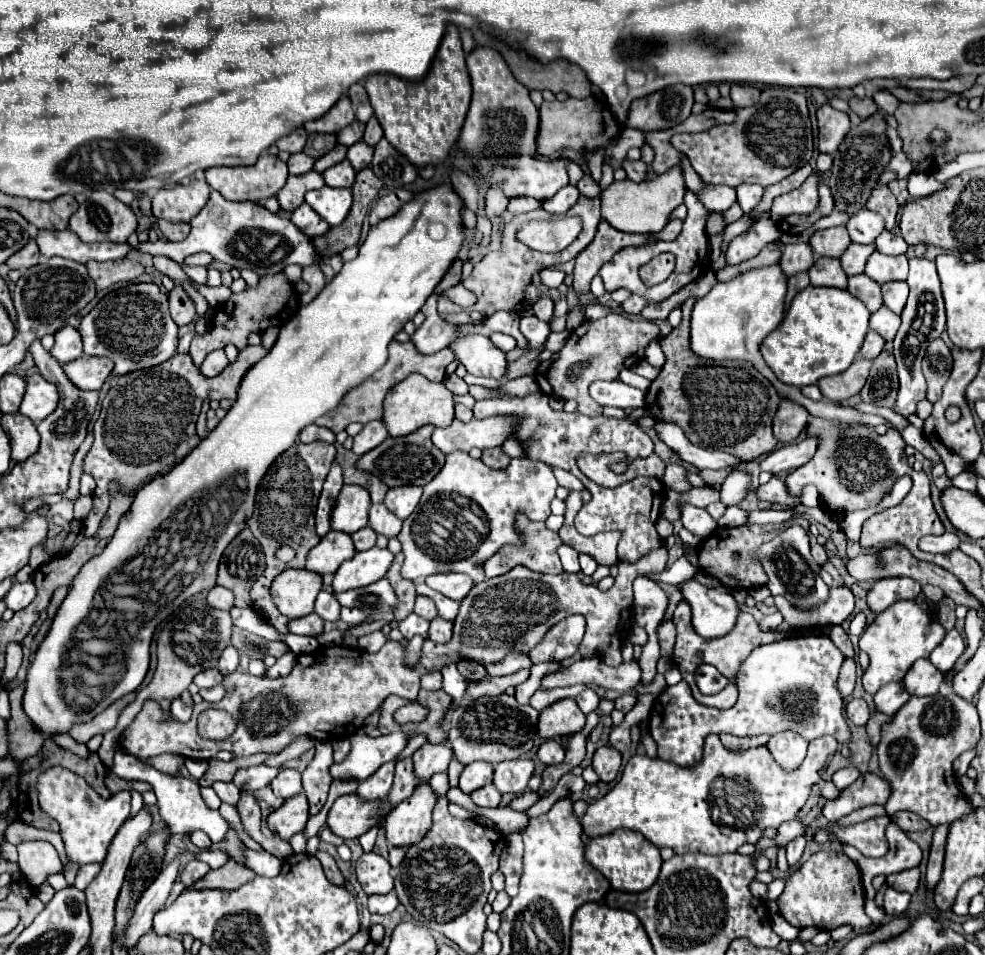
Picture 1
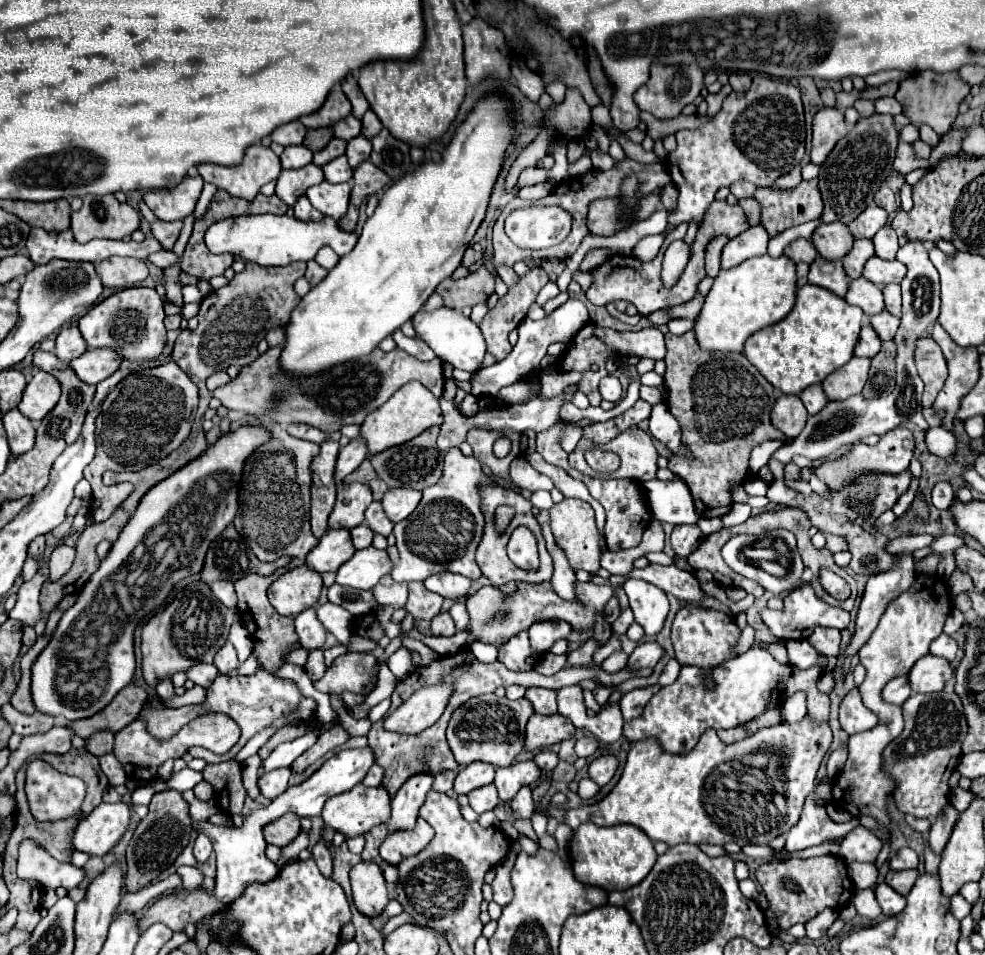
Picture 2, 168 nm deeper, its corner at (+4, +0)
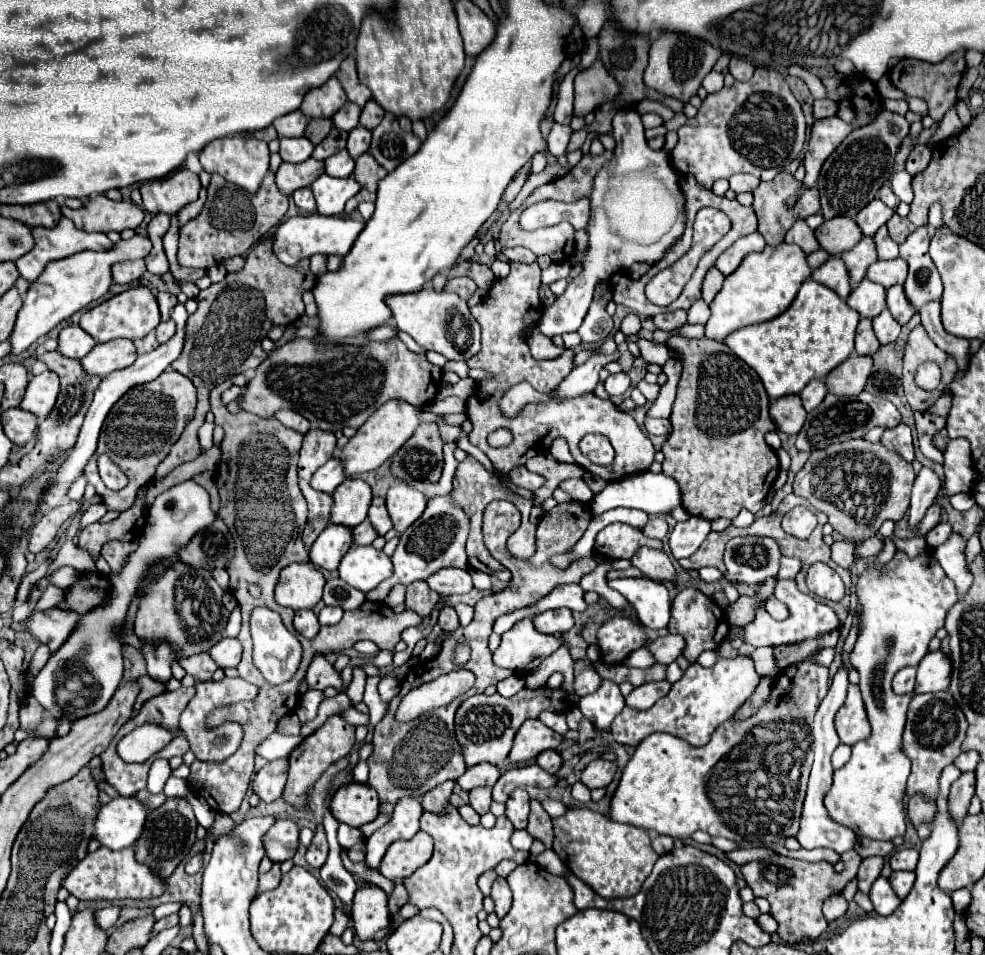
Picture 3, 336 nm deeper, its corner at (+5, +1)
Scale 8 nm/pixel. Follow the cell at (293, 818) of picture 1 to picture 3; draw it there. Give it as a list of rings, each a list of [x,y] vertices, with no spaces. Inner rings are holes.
[[[277,820],[263,836],[263,846],[271,862],[291,860],[299,846],[299,826],[293,820]]]

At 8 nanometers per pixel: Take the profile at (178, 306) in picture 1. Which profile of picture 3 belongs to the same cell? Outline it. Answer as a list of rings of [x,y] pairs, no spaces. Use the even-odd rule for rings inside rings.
[[[173,320],[161,322],[161,324],[157,326],[155,334],[157,334],[157,342],[159,342],[159,344],[165,344],[165,342],[175,334],[175,324],[173,324]]]

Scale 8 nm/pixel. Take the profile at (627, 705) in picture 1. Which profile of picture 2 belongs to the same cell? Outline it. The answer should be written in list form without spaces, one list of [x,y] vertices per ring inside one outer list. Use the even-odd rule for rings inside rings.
[[[652,685],[646,689],[634,689],[630,693],[626,693],[620,701],[620,711],[624,715],[626,721],[632,721],[636,717],[640,717],[646,707],[646,703],[652,699],[652,695],[656,695],[660,691],[660,685]]]

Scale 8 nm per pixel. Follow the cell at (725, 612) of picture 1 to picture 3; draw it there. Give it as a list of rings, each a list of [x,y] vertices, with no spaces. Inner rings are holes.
[[[639,548],[631,558],[631,566],[637,566],[651,580],[663,582],[675,578],[675,568],[671,564],[671,558],[663,550]]]

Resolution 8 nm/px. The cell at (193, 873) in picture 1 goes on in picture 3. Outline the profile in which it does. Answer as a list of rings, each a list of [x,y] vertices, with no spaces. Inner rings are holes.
[[[107,906],[107,908],[101,908],[95,912],[95,922],[99,928],[107,930],[109,926],[113,926],[117,922],[117,916],[119,916],[119,910],[117,906]]]

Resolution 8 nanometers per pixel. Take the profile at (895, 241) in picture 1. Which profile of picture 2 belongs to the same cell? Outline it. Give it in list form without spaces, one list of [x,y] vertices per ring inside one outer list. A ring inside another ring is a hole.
[[[884,227],[882,231],[878,231],[874,235],[874,247],[876,247],[876,255],[882,259],[896,259],[896,251],[898,251],[898,237],[894,233],[892,227]]]

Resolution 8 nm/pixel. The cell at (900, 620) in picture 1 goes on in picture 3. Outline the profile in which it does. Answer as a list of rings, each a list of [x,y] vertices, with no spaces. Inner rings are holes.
[[[927,546],[925,552],[917,554],[915,558],[907,556],[905,552],[895,552],[893,560],[883,566],[869,566],[857,582],[857,602],[859,602],[859,636],[853,652],[849,652],[851,666],[859,672],[861,694],[867,708],[867,716],[871,722],[871,736],[857,746],[853,746],[851,760],[835,770],[833,786],[825,796],[825,808],[829,818],[845,828],[851,828],[859,838],[869,840],[893,840],[895,836],[903,836],[907,828],[907,812],[905,812],[905,782],[911,772],[911,760],[905,756],[901,748],[901,736],[907,720],[907,706],[913,694],[899,696],[891,688],[893,676],[905,666],[917,666],[923,656],[927,654],[929,640],[935,636],[939,628],[945,624],[947,610],[957,602],[957,588],[949,576],[945,576],[943,568],[937,564],[933,556],[933,548]]]

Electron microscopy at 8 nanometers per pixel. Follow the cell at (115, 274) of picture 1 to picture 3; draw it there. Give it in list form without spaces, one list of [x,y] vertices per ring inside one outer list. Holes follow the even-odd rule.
[[[129,260],[129,262],[119,262],[113,266],[113,282],[117,284],[129,284],[141,278],[145,272],[145,262],[143,260]]]

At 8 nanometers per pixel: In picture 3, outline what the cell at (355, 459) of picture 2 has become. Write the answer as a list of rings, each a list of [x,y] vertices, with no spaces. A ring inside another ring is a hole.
[[[331,458],[329,462],[325,462],[311,478],[311,488],[319,490],[319,492],[325,492],[325,494],[331,494],[341,482],[345,480],[345,474],[343,474],[343,464],[341,460],[337,458]]]

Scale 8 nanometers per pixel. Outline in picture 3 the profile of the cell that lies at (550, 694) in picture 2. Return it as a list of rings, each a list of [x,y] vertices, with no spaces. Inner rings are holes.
[[[543,712],[541,716],[539,716],[539,720],[545,724],[545,726],[549,726],[553,732],[559,732],[561,736],[565,736],[567,734],[567,722],[565,722],[565,716],[561,716],[561,714],[553,714],[553,712]]]

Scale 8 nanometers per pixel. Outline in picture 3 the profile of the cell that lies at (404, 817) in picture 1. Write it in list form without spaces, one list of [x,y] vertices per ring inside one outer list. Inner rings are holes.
[[[419,830],[411,840],[397,840],[385,852],[379,872],[389,880],[403,880],[411,876],[421,864],[429,862],[433,854],[433,838]]]

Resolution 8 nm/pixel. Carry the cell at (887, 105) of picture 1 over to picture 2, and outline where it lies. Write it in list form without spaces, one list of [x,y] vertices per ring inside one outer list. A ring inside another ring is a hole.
[[[880,97],[876,99],[876,113],[888,113],[888,115],[898,115],[902,113],[902,105],[894,97]]]

